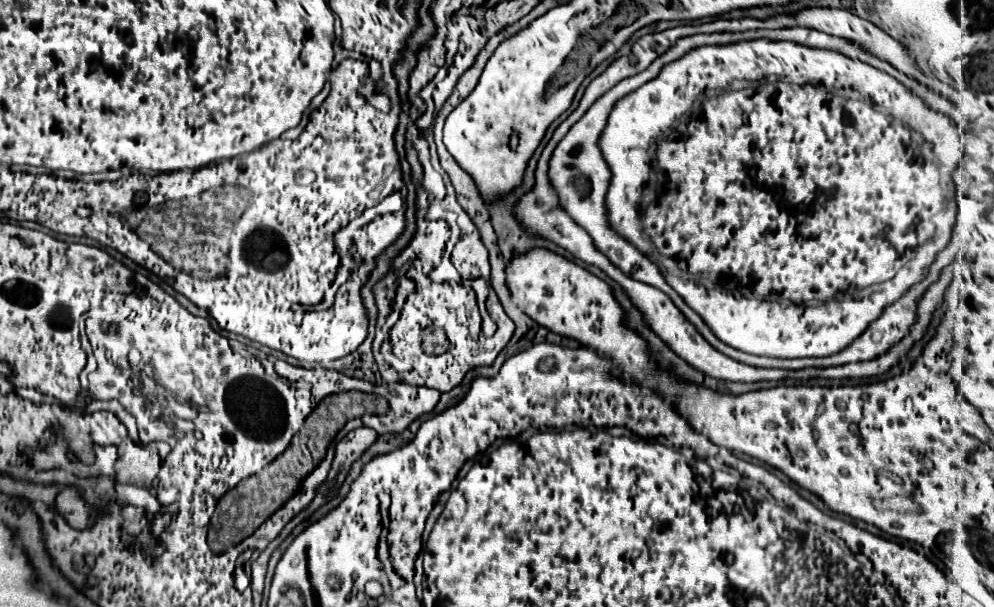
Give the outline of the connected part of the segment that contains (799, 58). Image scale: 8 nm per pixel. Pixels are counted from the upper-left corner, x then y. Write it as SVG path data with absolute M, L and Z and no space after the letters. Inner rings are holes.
M758 39L758 41L744 41L744 43L736 43L736 45L728 45L728 47L698 47L698 49L692 49L692 51L690 51L690 53L686 53L686 55L684 55L684 57L682 57L682 59L678 59L678 61L676 61L676 63L670 63L670 65L666 65L666 67L664 67L664 69L662 69L662 71L660 71L660 75L658 75L658 77L656 77L656 79L652 79L652 81L650 81L650 83L646 83L646 85L644 85L644 87L640 87L640 89L638 89L638 91L636 91L636 93L632 93L632 95L628 95L628 99L620 99L620 103L616 103L616 105L614 105L614 109L612 109L612 115L610 115L610 119L608 119L608 127L606 127L606 129L604 129L604 135L602 135L602 139L600 139L600 149L602 149L602 155L604 155L604 159L606 159L606 163L608 163L608 165L610 165L610 171L612 171L612 183L610 183L610 189L608 189L608 195L606 195L606 203L608 203L608 211L610 211L610 217L612 217L612 225L614 225L614 227L616 227L616 231L620 231L620 235L624 235L624 237L626 237L626 239L630 239L630 241L632 241L632 243L636 243L636 247L640 247L640 251L644 251L644 253L646 253L646 255L650 255L650 257L652 257L652 259L654 259L654 261L656 261L656 265L658 265L658 267L660 267L660 269L662 269L662 273L664 273L664 275L670 275L670 279L666 279L666 281L668 281L668 283L670 283L670 285L672 285L672 287L674 287L674 289L676 289L676 291L678 291L678 293L680 293L680 295L682 295L682 287L700 287L700 279L702 279L702 281L704 281L704 283L706 283L706 285L708 285L708 287L704 287L704 295L682 295L682 297L702 297L702 299L704 299L704 305L702 305L702 299L684 299L684 301L686 301L686 303L688 303L688 305L690 305L690 307L692 307L692 309L696 309L696 311L698 311L698 313L700 313L700 315L702 315L702 319L704 319L704 321L706 321L706 323L708 323L708 325L710 325L710 327L712 327L712 331L714 331L714 333L716 333L716 335L718 335L718 337L720 337L720 339L722 339L722 341L724 341L724 343L728 343L728 345L732 345L732 347L736 347L736 349L740 349L740 351L748 351L748 353L754 353L754 355L768 355L768 357L786 357L786 359L788 359L788 357L792 357L792 359L794 359L794 357L824 357L824 355L832 355L832 353L836 353L836 351L842 351L842 349L844 349L844 347L846 347L846 345L850 345L850 343L852 343L852 341L854 341L854 339L856 339L856 337L858 337L858 335L860 335L860 333L862 333L862 331L864 331L864 327L868 327L868 325L870 325L870 323L872 323L872 321L874 321L874 319L876 319L876 315L880 315L880 311L882 311L882 309L884 309L884 303L894 303L894 301L896 301L896 299L898 299L898 297L900 297L900 291L906 291L906 287L910 287L910 285L914 285L914 283L918 283L918 281L920 281L920 279L922 279L922 277L924 277L924 269L926 269L926 265L928 265L928 263L932 263L932 259L934 259L934 257L935 257L935 256L936 256L936 253L938 253L938 252L939 252L939 251L940 251L940 250L942 250L942 249L944 249L944 247L946 247L946 245L948 245L948 243L949 243L949 241L950 241L950 238L951 238L951 234L952 234L952 229L953 229L953 226L954 226L954 224L955 224L955 215L956 215L956 206L955 206L955 204L954 204L954 207L953 207L953 208L949 208L949 209L947 209L947 211L943 211L943 212L941 212L941 213L939 213L939 214L938 214L938 215L935 215L935 216L933 216L933 217L932 217L932 215L934 215L934 213L938 213L938 211L940 211L940 209L943 209L943 208L945 208L945 207L946 207L946 206L947 206L947 204L948 204L948 202L947 202L947 199L946 199L946 197L945 197L945 194L946 194L946 191L947 191L947 188L953 188L953 184L952 184L952 178L951 178L951 175L952 175L952 171L953 171L953 170L954 170L954 168L955 168L955 167L956 167L956 166L957 166L957 165L958 165L958 164L959 164L959 162L961 162L961 159L962 159L962 156L963 156L963 154L962 154L962 142L961 142L961 139L962 139L962 131L961 131L961 130L960 130L960 129L958 129L958 128L957 128L957 127L956 127L956 126L955 126L955 125L954 125L954 123L953 123L953 122L952 122L952 121L951 121L951 119L950 119L950 118L949 118L949 117L948 117L948 116L946 116L946 115L945 115L945 114L942 114L942 113L939 113L939 112L935 112L935 111L933 111L933 110L931 110L931 109L926 109L926 105L924 105L924 102L923 102L923 101L922 101L922 100L921 100L921 99L920 99L920 98L919 98L919 97L916 97L916 96L915 96L915 95L914 95L914 94L913 94L913 93L912 93L912 92L910 92L910 90L909 90L909 89L907 89L907 88L906 88L906 87L902 87L902 85L900 85L900 83L898 83L898 81L894 81L894 79L892 79L892 77L888 77L888 75L886 75L886 73L882 73L882 71L878 71L878 69L872 69L872 67L868 67L868 65L864 65L864 63L860 63L860 61L854 61L854 59L848 59L848 57L844 57L844 55L840 55L840 53L836 53L836 51L812 51L812 49L808 49L808 47L800 47L800 45L794 45L794 43L788 43L788 41L784 41L784 43L776 43L776 41L768 41L768 39ZM734 79L740 79L740 81L748 81L748 83L752 83L752 85L748 85L748 87L744 87L744 91L736 91L736 89L730 89L730 85L732 85L732 83L734 83ZM698 101L700 101L700 109L698 109L698 111L696 111L696 115L692 115L692 111L694 111L694 103L698 103ZM660 139L662 139L662 143L660 143L660 147L658 147L658 149L656 149L656 161L658 161L658 169L660 169L660 171L662 171L662 175L664 175L664 189L662 189L662 191L660 191L660 195L658 195L658 199L652 199L652 203L646 203L646 207L644 207L644 217L642 217L642 215L640 215L640 207L642 207L642 191L644 191L644 187L646 187L646 183L648 183L648 181L650 181L650 161L652 161L652 155L650 155L650 153L648 153L648 151L650 151L650 147L654 147L654 145L656 145L656 143L658 143L658 141L660 141ZM930 217L932 217L932 218L931 218L931 220L932 220L932 221L933 221L933 223L934 223L934 224L936 224L936 227L937 227L937 231L936 231L936 234L935 234L935 236L934 236L934 238L933 238L933 236L932 236L932 235L930 235L930 234L928 234L928 232L929 232L929 231L930 231L930 230L929 230L929 229L928 229L928 228L918 228L918 227L917 227L917 223L919 223L919 222L921 222L921 221L922 221L922 220L924 220L924 219L930 219ZM654 245L656 245L656 247L658 247L658 251L660 251L660 253L662 253L662 255L672 255L672 257L674 257L674 259L676 259L676 261L678 261L678 267L680 267L680 271L684 271L684 273L688 273L688 277L690 277L690 275L692 275L692 277L690 277L690 279L686 279L686 277L676 277L676 275L672 275L672 271L670 271L670 267L668 267L668 265L666 265L666 257L662 257L662 255L658 255L658 251L656 251L656 247L654 247ZM720 289L728 289L728 291L734 291L734 293L740 293L740 295L748 295L748 293L754 293L754 295L752 295L752 301L750 301L750 305L736 305L736 303L728 303L728 299L726 299L726 291L720 291ZM812 299L820 299L820 301L824 301L824 303L820 303L820 305L814 305L814 306L809 306L809 305L806 305L806 303L808 303L808 301L812 301Z

